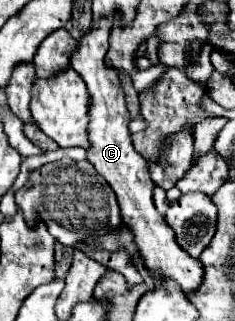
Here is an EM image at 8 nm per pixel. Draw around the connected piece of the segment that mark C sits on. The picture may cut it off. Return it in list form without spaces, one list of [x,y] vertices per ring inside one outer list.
[[[103,21],[103,25],[91,27],[91,31],[79,41],[79,49],[71,57],[71,67],[81,75],[87,85],[91,103],[89,103],[89,149],[87,161],[95,167],[95,171],[111,185],[117,195],[123,221],[133,229],[133,241],[143,257],[145,267],[151,275],[159,279],[175,281],[185,295],[191,295],[203,283],[203,265],[199,259],[187,255],[175,241],[175,231],[167,225],[165,217],[153,205],[153,181],[147,171],[147,161],[139,155],[131,143],[129,133],[129,113],[125,109],[125,95],[117,77],[117,71],[107,63],[107,39],[111,31],[111,21]]]

